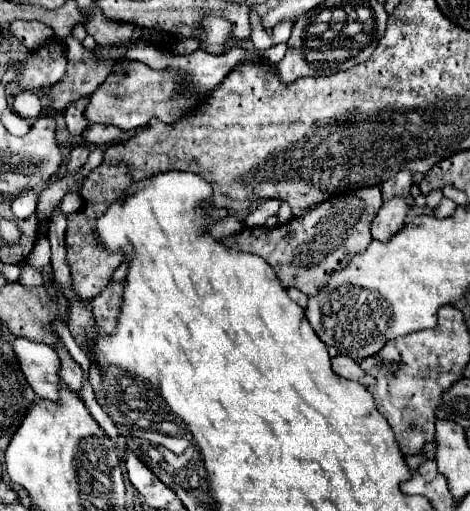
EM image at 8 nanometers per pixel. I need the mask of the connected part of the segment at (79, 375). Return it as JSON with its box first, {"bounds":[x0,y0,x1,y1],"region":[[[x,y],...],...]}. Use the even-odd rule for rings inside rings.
{"bounds":[55,345,83,395],"region":[[[57,345],[55,347],[55,351],[59,353],[59,357],[61,357],[61,379],[63,379],[63,383],[73,391],[73,393],[77,393],[77,395],[81,395],[81,387],[83,387],[83,371],[81,371],[81,367],[73,361],[73,357],[69,355],[69,351],[61,345]]]}

